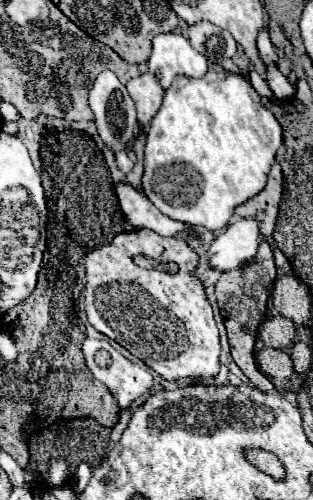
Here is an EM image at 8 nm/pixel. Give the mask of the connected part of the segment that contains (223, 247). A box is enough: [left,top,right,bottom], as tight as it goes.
[208,215,260,271]

